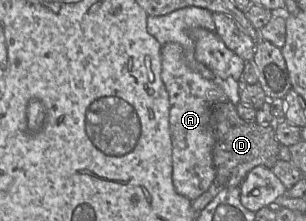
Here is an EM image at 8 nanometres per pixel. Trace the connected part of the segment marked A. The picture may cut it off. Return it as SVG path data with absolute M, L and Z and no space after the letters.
M168 42L161 47L161 78L170 102L172 181L176 192L192 202L214 183L215 138L211 127L211 110L216 103L227 101L228 98L219 85L187 65L183 47L176 42Z

